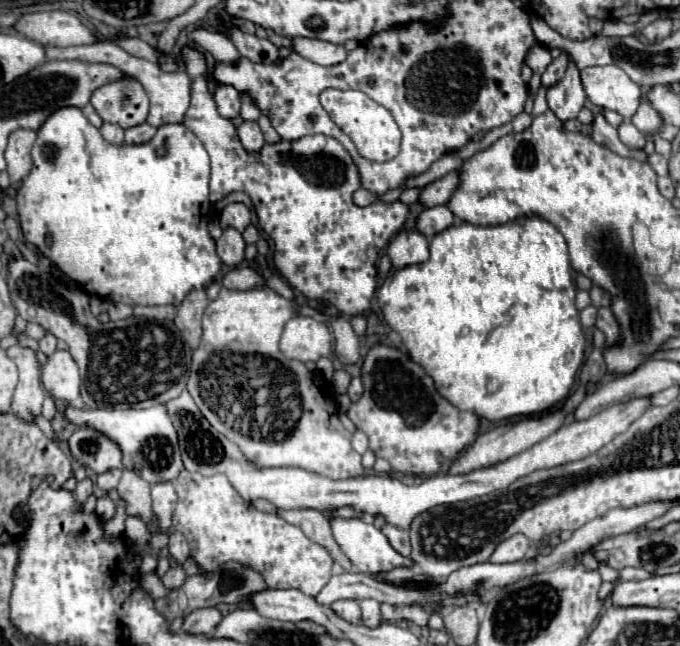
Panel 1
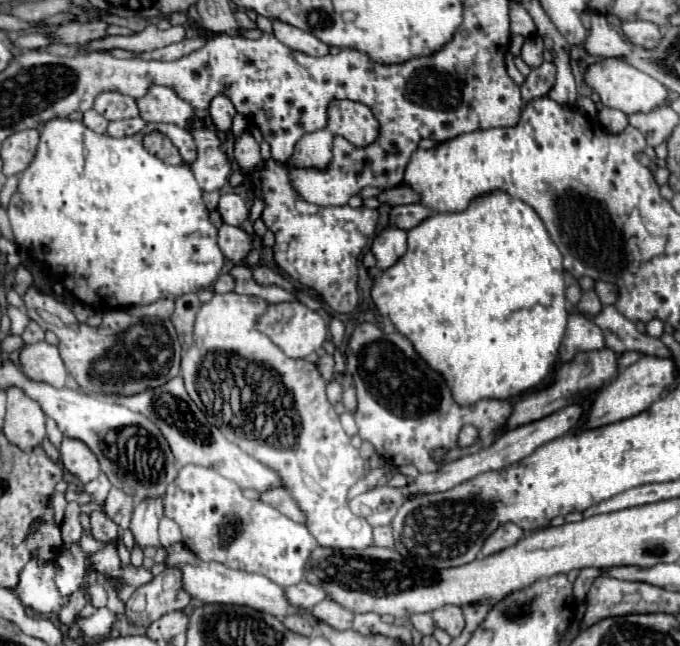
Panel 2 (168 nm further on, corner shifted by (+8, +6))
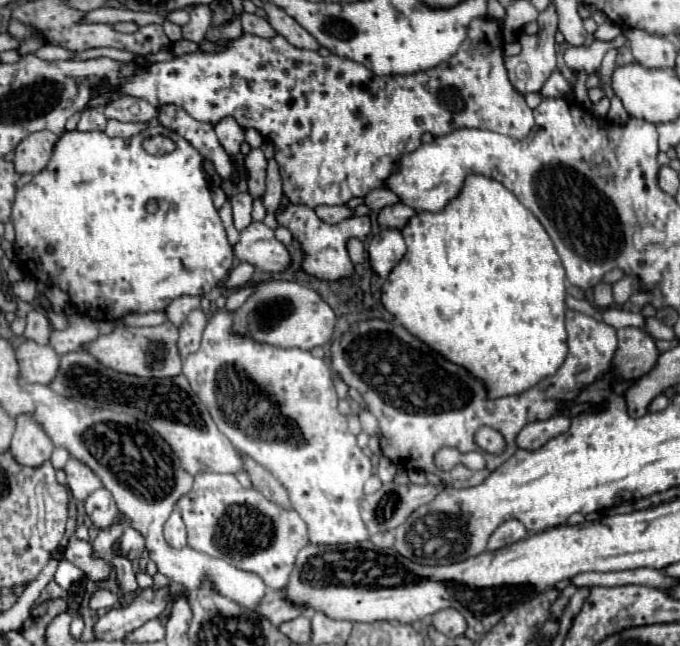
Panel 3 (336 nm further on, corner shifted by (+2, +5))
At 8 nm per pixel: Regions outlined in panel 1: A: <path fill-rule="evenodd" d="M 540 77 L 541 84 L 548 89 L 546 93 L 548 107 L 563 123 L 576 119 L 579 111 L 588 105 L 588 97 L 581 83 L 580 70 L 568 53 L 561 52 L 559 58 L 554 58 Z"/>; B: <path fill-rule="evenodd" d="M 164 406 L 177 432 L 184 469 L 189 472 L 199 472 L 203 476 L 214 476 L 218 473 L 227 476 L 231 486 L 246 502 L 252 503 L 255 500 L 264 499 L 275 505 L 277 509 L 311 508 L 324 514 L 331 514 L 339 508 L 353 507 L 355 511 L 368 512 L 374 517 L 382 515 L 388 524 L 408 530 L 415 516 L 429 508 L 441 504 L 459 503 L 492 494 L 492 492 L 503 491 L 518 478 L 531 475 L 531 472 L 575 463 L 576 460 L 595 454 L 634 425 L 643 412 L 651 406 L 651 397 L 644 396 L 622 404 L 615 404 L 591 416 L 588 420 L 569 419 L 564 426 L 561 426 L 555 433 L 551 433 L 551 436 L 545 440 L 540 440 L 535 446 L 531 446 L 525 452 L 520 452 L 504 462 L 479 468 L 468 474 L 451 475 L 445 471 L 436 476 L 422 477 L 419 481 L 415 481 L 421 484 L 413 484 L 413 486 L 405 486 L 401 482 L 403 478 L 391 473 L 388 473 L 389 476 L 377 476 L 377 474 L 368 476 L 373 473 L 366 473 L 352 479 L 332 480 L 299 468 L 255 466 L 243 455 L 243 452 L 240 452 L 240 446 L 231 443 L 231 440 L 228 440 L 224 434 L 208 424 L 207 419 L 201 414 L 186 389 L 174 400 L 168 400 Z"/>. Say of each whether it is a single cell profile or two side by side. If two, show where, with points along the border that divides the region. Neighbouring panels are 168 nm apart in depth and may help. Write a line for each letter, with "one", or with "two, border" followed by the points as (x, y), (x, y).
A: two, border (569, 56), (565, 71), (560, 80), (547, 88)
B: one

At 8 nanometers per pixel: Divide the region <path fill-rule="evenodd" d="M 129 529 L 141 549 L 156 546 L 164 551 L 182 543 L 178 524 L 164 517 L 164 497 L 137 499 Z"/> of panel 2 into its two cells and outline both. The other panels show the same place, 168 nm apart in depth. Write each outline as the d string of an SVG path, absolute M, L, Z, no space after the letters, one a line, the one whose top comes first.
M164 497L137 499L129 529L133 533L135 543L141 549L149 549L149 546L156 546L156 549L160 548L158 527L163 517Z
M163 517L159 522L158 537L161 550L166 550L182 543L182 534L178 524L171 518Z

